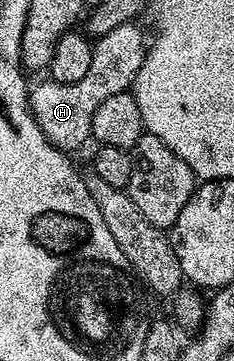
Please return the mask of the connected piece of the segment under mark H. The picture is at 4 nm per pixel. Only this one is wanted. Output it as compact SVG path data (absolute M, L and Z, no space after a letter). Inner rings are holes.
M133 21L120 24L107 35L100 35L94 42L94 55L88 73L76 84L60 84L45 80L30 91L30 111L44 136L63 152L78 150L87 141L91 141L92 116L96 108L108 100L108 96L127 93L133 87L136 76L146 59L148 38L142 35L140 27Z

